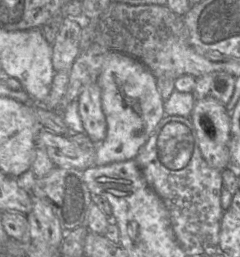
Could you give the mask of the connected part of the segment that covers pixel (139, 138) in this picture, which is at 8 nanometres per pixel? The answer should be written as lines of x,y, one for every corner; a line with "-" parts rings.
109,52
96,82
101,89
102,110
107,123
106,138
94,147
81,147
66,136
41,128
36,136
36,147
46,151
55,167
83,171
91,166
135,159
140,148
165,116
164,101
157,89
155,76
128,54

